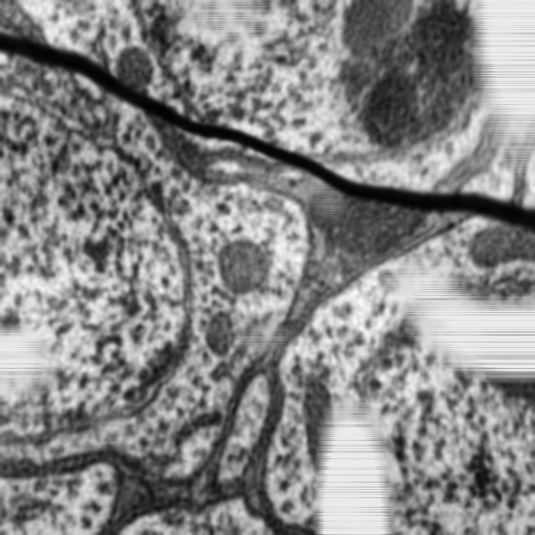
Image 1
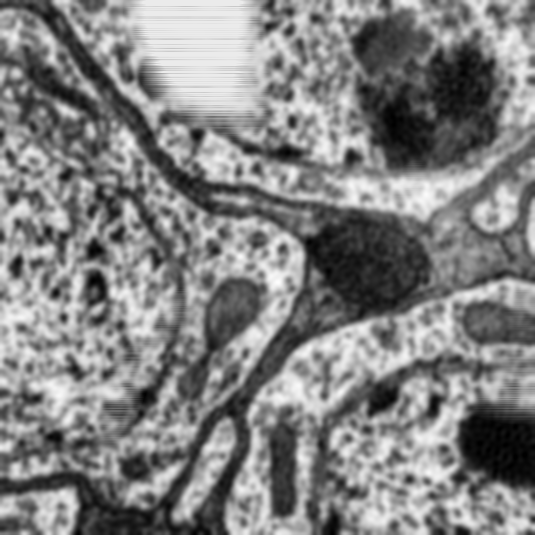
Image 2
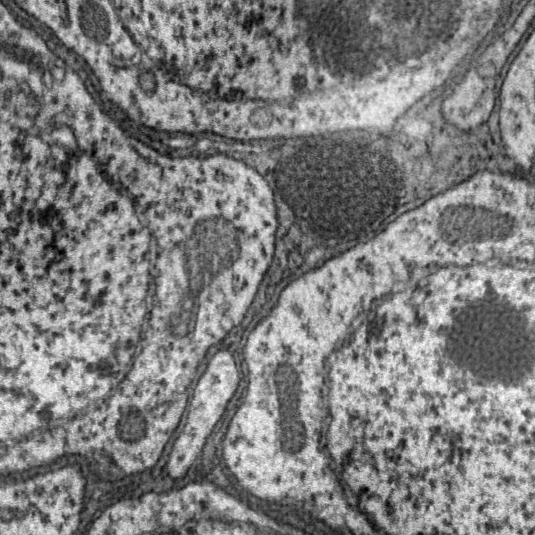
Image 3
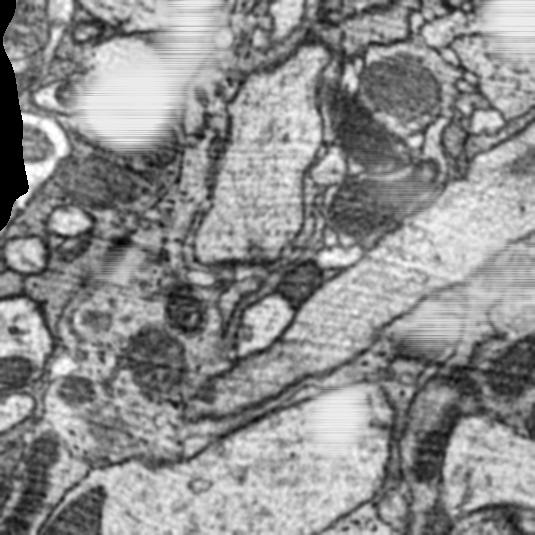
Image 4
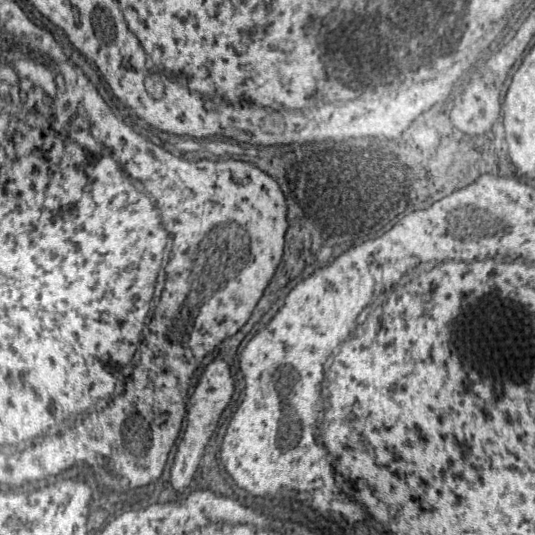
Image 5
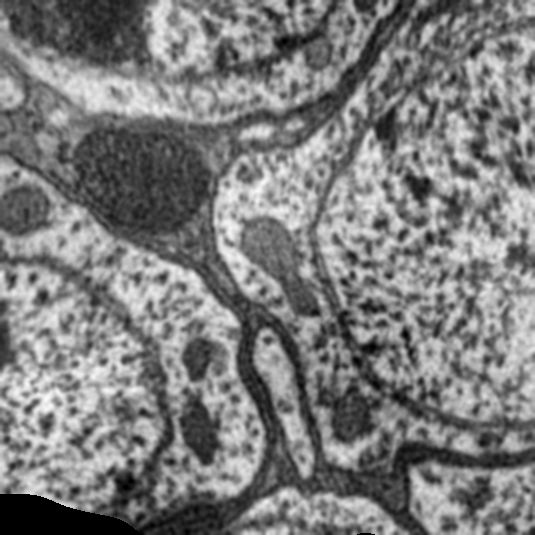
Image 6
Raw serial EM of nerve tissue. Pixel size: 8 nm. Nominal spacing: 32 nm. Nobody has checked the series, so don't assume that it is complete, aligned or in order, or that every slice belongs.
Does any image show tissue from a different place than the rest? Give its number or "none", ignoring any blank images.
4

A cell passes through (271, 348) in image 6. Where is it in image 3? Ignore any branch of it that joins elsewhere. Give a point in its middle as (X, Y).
(220, 379)

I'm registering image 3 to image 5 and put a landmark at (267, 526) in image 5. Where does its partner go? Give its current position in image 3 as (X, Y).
(271, 534)

